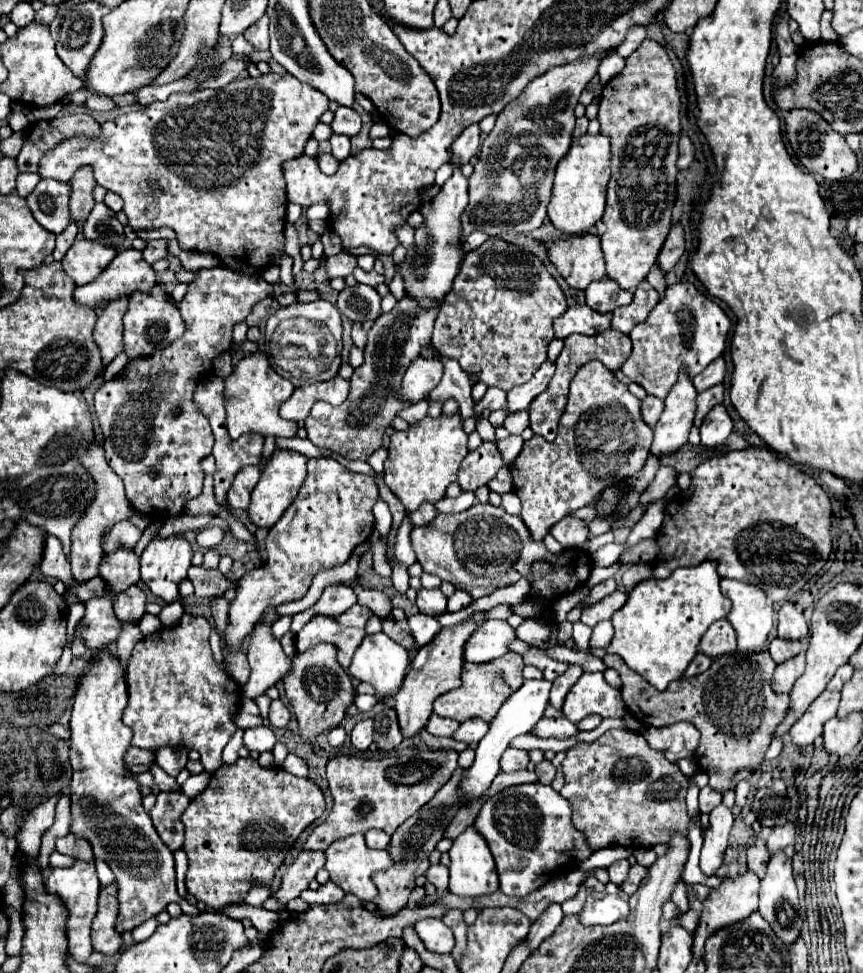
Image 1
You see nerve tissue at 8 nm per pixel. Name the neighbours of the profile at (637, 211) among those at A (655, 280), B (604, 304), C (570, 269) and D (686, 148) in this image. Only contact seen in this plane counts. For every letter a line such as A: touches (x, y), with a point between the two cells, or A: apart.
A: touches (650, 270)
B: touches (619, 285)
C: touches (603, 257)
D: touches (678, 151)

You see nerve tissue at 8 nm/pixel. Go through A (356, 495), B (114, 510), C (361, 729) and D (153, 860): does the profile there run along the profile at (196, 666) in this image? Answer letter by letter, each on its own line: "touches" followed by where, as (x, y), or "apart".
A: touches (231, 675)
B: apart
C: apart
D: touches (125, 707)

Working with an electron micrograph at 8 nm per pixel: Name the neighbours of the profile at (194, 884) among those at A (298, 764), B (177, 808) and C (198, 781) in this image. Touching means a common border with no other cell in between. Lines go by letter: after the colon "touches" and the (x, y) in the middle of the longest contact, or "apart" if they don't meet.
A: touches (292, 773)
B: touches (183, 823)
C: touches (204, 788)

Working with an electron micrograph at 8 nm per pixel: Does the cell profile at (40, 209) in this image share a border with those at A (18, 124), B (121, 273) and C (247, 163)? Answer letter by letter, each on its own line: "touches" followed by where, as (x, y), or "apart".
A: apart
B: apart
C: touches (55, 179)

